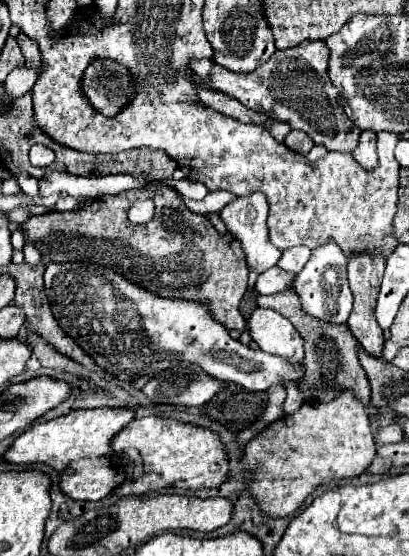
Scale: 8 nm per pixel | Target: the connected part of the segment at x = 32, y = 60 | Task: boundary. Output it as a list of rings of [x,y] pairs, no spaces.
[[[19,33],[17,37],[17,43],[25,55],[25,67],[27,69],[35,69],[37,73],[43,71],[43,63],[41,63],[41,51],[39,51],[39,45],[37,41],[33,41],[31,37],[23,37],[23,33]]]

